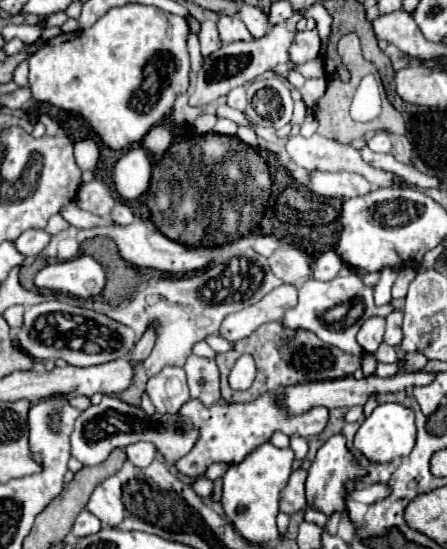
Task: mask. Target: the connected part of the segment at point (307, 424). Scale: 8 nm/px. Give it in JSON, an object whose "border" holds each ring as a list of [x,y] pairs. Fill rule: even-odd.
{"border":[[[268,392],[266,396],[260,396],[252,402],[246,404],[228,404],[228,402],[218,402],[212,406],[202,404],[200,400],[190,400],[182,410],[180,416],[190,420],[198,430],[198,442],[194,448],[182,456],[174,466],[180,474],[188,478],[202,476],[206,468],[214,462],[226,462],[226,464],[238,464],[242,462],[254,448],[258,448],[264,442],[270,442],[274,432],[284,432],[286,436],[298,434],[298,436],[310,436],[310,434],[320,434],[324,426],[328,424],[328,410],[326,408],[312,408],[310,412],[302,416],[282,416],[282,408],[274,404],[274,394]]]}

